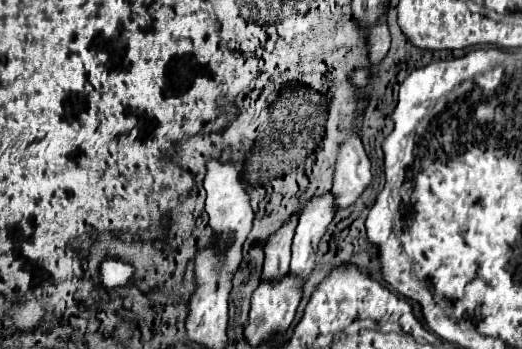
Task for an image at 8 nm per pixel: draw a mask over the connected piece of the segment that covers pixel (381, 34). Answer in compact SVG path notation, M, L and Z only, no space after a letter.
M383 18L383 22L379 22L379 26L375 26L375 30L371 30L371 48L369 48L369 58L373 64L379 64L387 50L389 50L389 42L391 42L391 36L389 36L389 28L387 28L387 22Z

